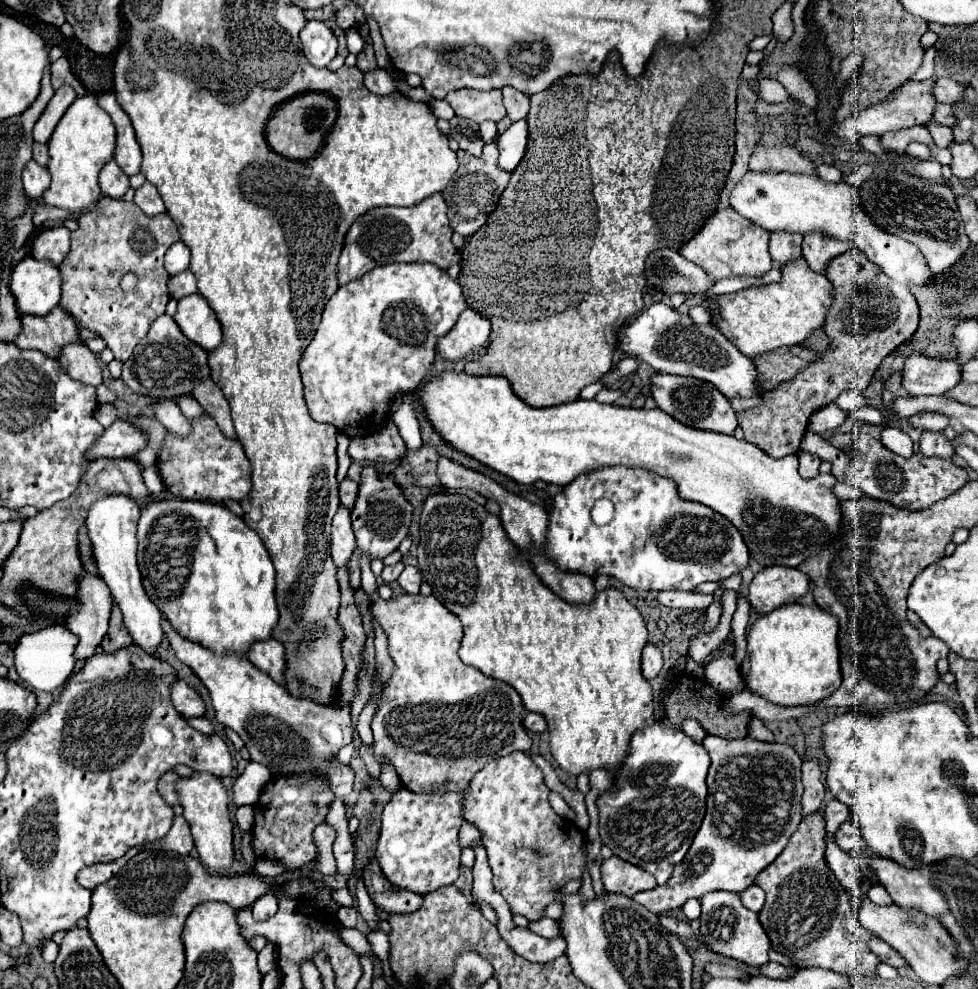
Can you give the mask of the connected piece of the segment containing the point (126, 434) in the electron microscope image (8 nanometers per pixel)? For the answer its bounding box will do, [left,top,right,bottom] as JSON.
[88,418,148,460]

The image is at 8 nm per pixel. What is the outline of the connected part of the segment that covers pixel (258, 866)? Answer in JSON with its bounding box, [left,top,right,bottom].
[254,858,286,877]

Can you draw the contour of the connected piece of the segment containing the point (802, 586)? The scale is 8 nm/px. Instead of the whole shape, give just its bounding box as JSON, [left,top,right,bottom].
[750,566,810,614]

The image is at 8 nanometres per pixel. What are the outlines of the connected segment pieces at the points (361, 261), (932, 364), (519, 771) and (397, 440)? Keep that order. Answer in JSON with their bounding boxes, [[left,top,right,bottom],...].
[[338,194,460,284],[902,354,960,396],[464,752,586,922],[348,420,406,464]]

